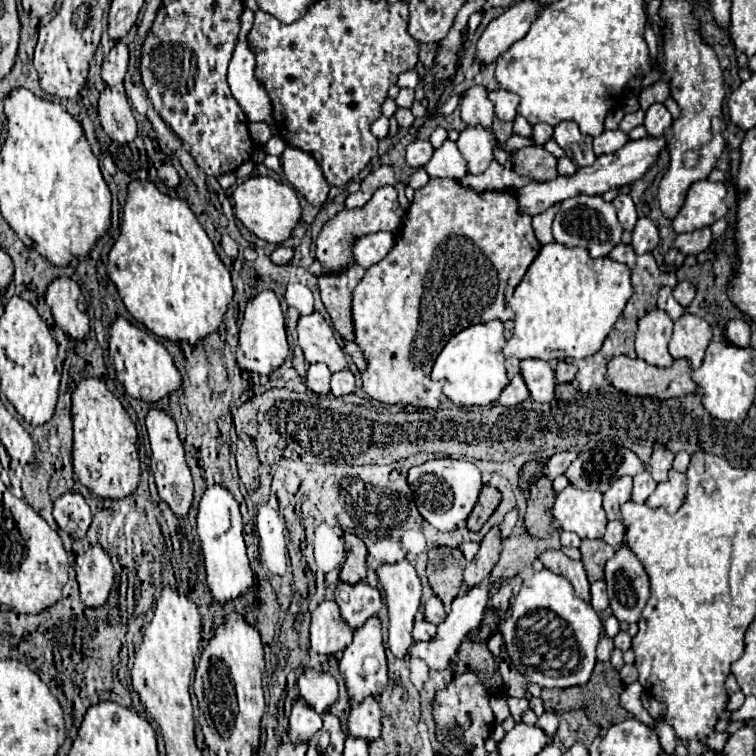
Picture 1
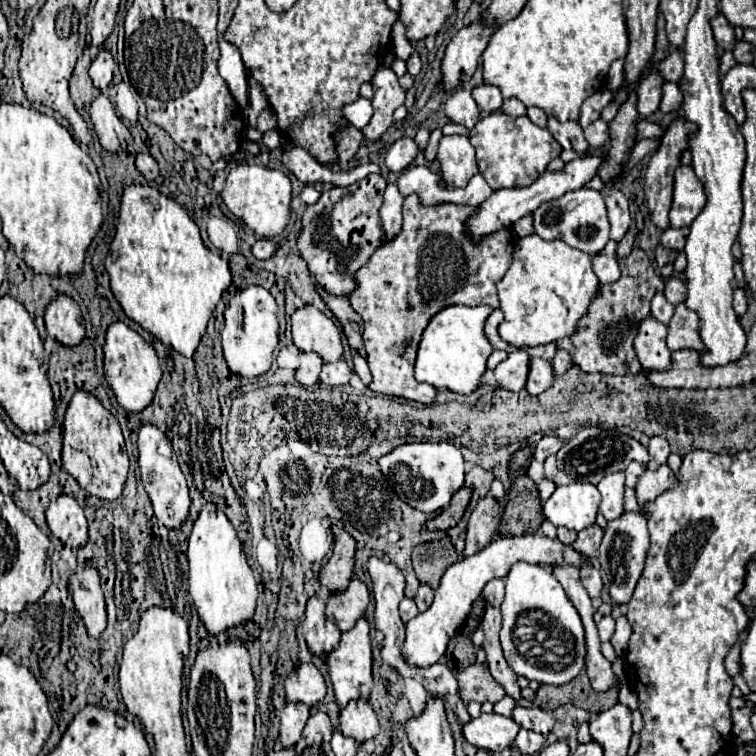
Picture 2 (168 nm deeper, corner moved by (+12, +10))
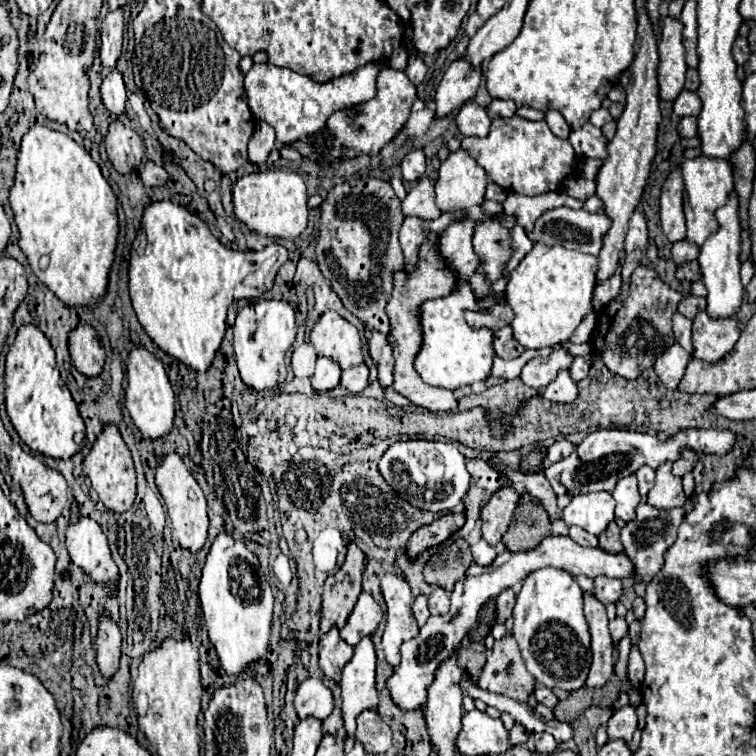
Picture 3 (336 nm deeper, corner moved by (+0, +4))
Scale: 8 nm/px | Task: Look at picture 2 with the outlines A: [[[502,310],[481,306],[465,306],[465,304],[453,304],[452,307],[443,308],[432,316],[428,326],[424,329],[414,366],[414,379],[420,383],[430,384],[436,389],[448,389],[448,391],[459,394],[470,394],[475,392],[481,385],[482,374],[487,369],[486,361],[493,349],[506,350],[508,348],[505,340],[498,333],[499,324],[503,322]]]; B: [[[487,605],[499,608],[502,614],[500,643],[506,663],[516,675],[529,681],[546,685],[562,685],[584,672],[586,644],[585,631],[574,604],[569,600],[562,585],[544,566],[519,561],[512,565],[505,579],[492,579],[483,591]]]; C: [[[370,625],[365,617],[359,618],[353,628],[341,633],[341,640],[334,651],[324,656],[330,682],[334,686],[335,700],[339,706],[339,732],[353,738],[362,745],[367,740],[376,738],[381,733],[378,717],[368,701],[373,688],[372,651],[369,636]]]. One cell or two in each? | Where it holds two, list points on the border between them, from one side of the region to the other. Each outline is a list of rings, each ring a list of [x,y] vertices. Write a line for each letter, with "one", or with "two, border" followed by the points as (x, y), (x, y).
A: two, border (493, 309), (483, 325), (483, 334), (493, 348)
B: two, border (505, 579), (504, 596), (500, 607)
C: two, border (367, 698), (352, 699), (339, 709)

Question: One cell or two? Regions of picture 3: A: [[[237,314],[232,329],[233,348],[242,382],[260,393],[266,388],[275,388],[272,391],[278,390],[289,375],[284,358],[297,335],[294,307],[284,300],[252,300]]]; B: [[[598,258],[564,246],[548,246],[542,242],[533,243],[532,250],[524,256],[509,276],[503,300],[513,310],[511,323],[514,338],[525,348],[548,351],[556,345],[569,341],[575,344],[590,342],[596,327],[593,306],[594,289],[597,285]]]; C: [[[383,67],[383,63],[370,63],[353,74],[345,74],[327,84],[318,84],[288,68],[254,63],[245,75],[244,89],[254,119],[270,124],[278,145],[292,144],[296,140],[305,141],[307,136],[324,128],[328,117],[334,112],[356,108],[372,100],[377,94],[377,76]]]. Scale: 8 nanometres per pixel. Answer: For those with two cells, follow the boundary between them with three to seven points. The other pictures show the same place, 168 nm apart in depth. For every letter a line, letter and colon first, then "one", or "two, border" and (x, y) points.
A: one
B: two, border (593, 311), (575, 328), (569, 340)
C: one

